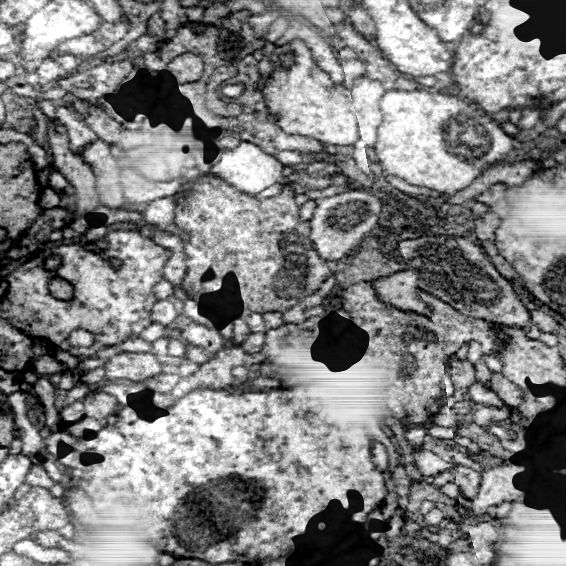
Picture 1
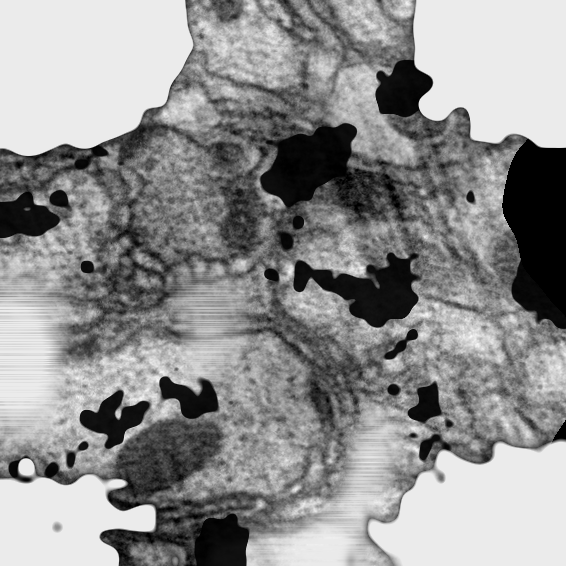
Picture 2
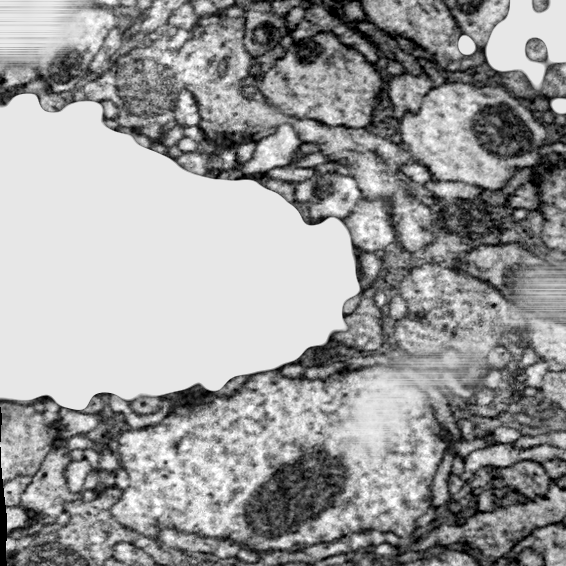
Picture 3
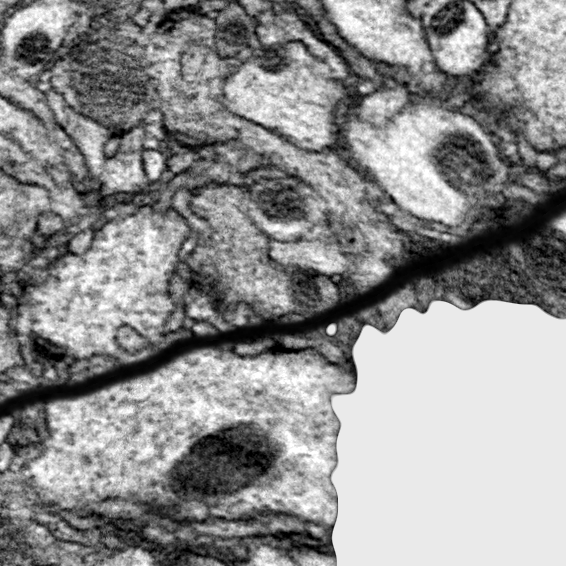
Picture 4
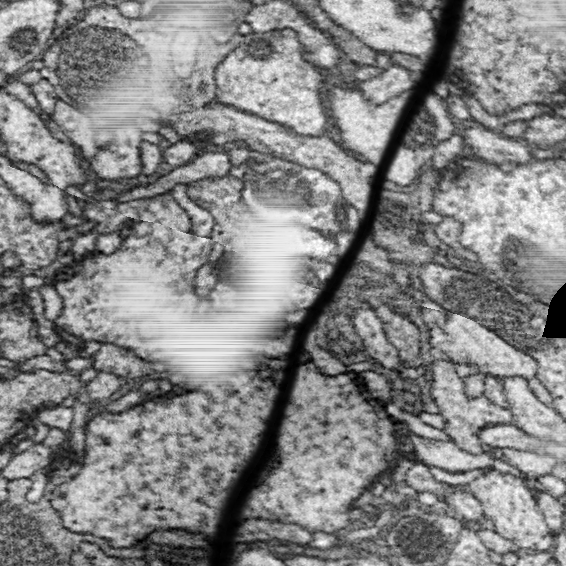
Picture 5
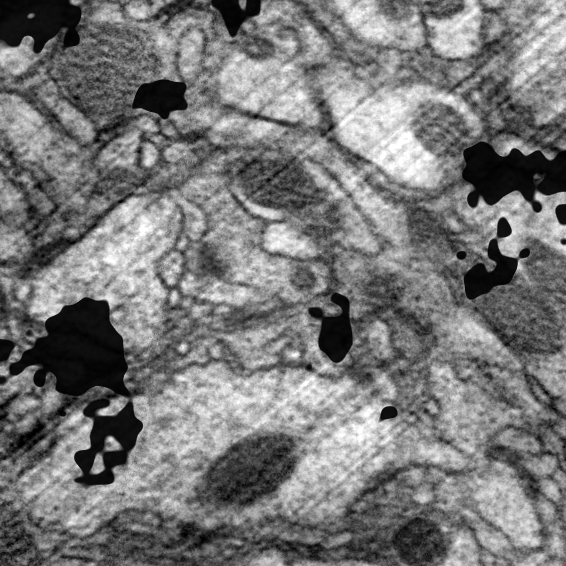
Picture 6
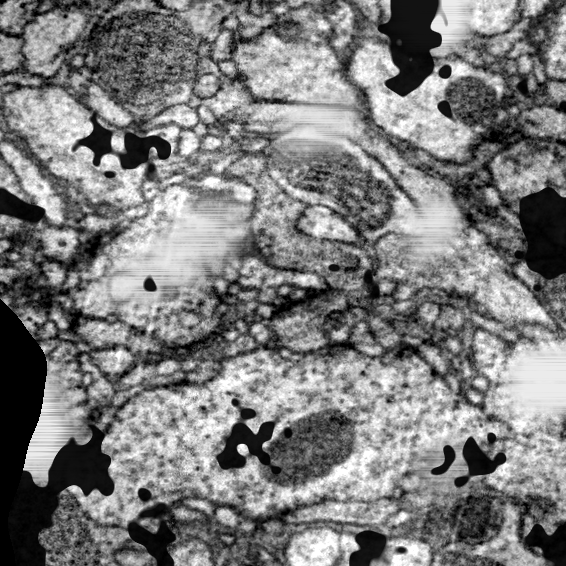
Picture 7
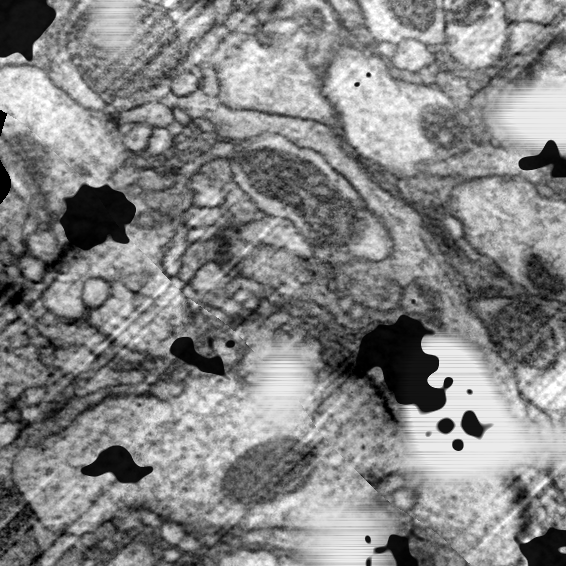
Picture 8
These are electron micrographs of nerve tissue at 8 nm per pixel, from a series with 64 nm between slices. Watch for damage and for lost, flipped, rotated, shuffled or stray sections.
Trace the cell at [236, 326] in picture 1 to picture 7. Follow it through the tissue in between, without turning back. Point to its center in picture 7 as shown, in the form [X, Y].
[256, 274]

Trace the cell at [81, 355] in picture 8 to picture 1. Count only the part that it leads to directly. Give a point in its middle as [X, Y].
[99, 406]

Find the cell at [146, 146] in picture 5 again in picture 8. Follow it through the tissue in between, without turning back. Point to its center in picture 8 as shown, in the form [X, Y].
[162, 139]

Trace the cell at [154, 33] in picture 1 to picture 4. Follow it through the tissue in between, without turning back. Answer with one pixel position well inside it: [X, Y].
[153, 7]

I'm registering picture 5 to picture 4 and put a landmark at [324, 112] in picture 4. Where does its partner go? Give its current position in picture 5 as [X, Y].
[319, 97]

